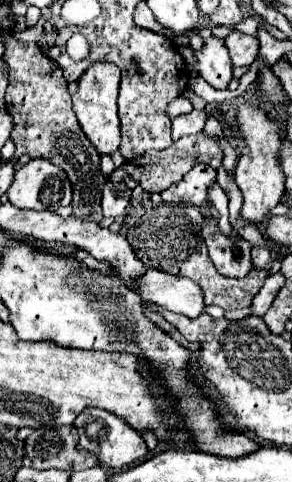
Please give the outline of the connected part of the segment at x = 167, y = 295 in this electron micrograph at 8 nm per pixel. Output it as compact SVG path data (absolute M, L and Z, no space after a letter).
M148 269L144 275L140 297L148 297L148 301L154 301L156 305L162 305L174 313L182 313L190 319L196 319L206 307L200 285L186 277L170 275L158 269Z

